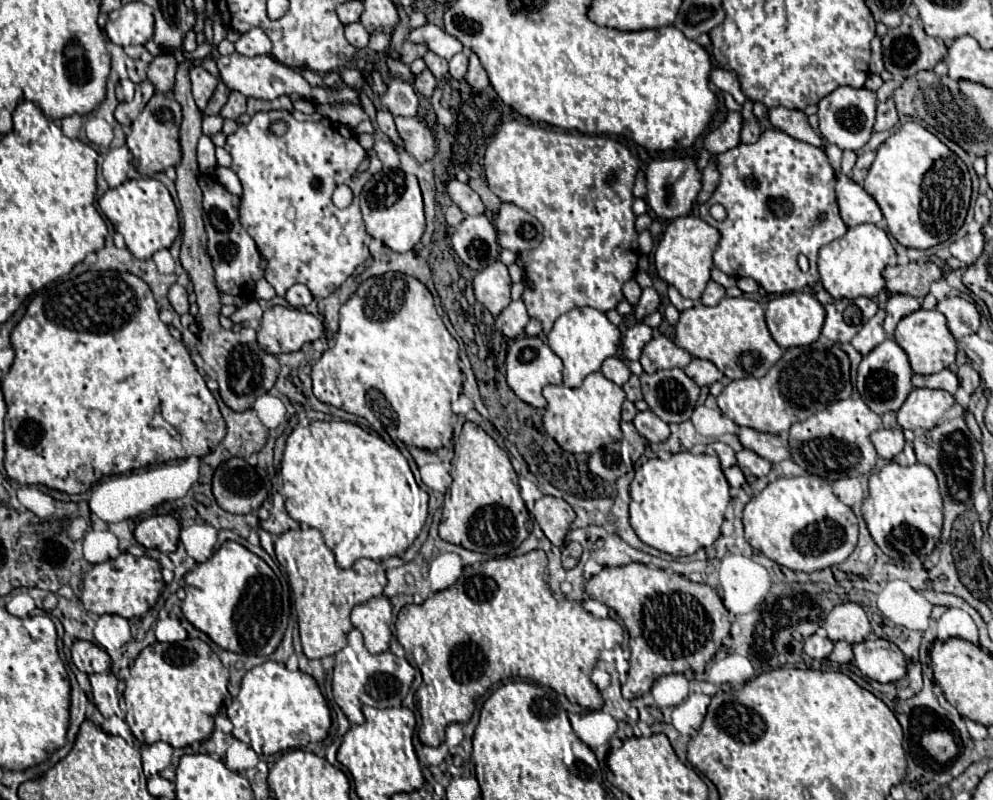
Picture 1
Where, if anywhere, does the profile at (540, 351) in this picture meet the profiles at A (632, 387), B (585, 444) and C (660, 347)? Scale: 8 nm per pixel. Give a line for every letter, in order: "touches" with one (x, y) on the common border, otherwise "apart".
A: apart
B: touches (543, 395)
C: apart

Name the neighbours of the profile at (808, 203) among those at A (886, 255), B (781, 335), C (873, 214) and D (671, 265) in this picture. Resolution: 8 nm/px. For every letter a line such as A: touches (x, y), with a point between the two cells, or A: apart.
A: touches (823, 246)
B: touches (788, 292)
C: touches (837, 204)
D: touches (718, 234)

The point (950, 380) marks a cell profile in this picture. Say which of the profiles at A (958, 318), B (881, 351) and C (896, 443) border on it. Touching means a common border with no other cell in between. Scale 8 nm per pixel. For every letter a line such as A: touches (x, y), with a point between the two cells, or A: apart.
A: apart
B: touches (910, 381)
C: apart

